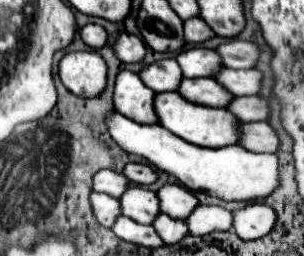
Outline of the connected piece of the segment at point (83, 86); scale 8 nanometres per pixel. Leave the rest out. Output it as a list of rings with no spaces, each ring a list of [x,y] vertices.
[[[94,50],[68,52],[60,60],[58,74],[70,92],[82,94],[86,98],[100,94],[106,86],[106,62]]]

